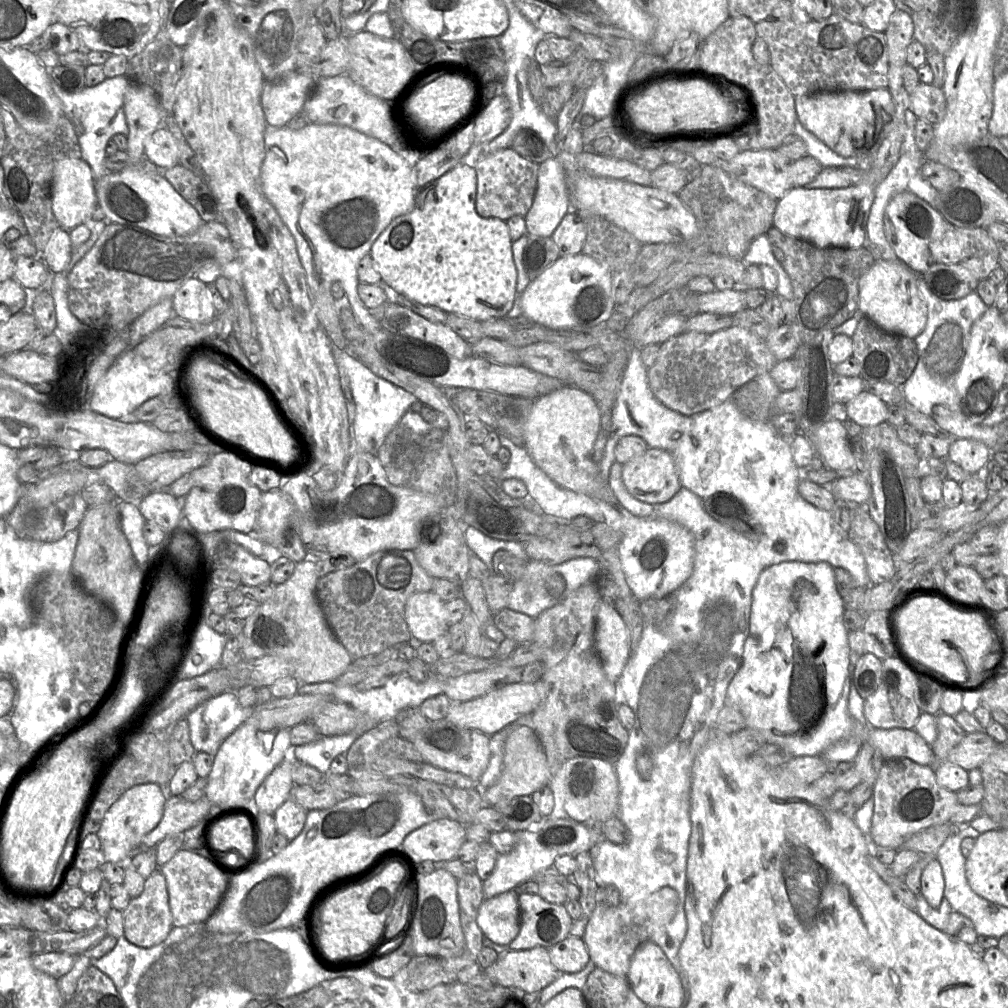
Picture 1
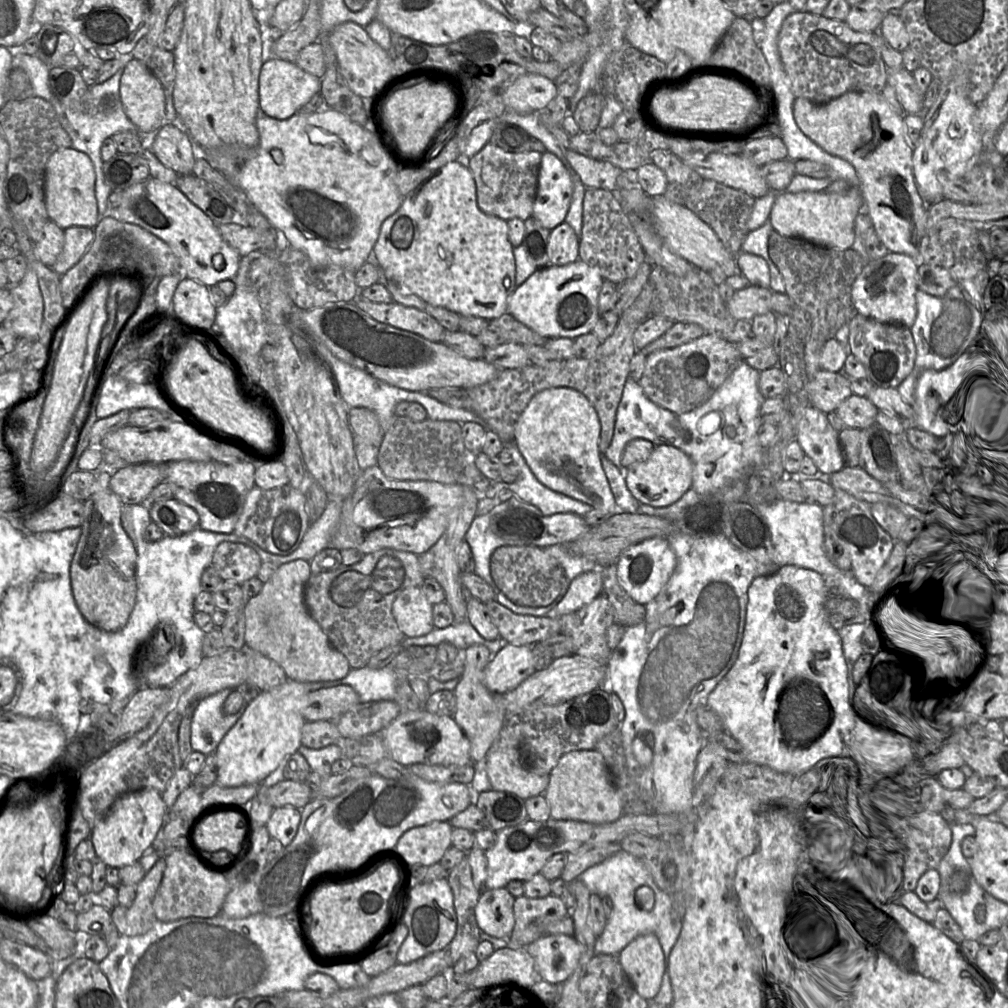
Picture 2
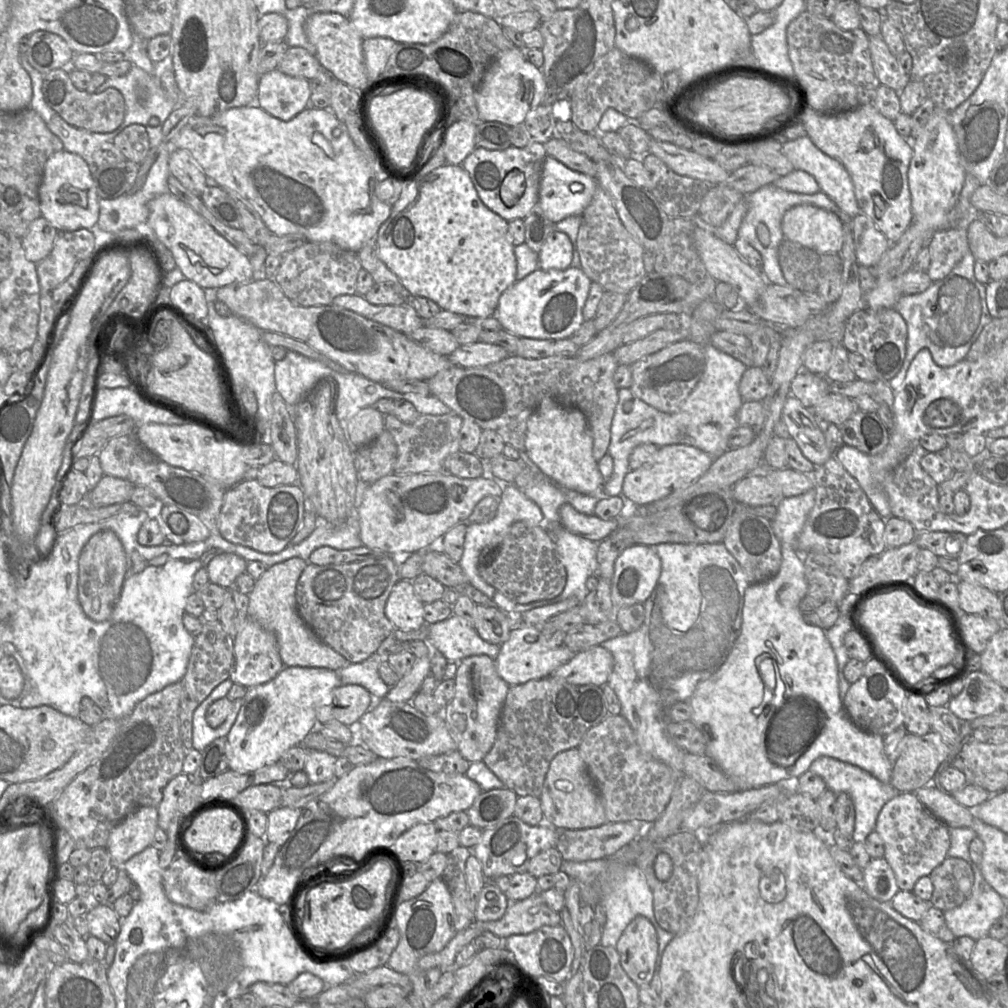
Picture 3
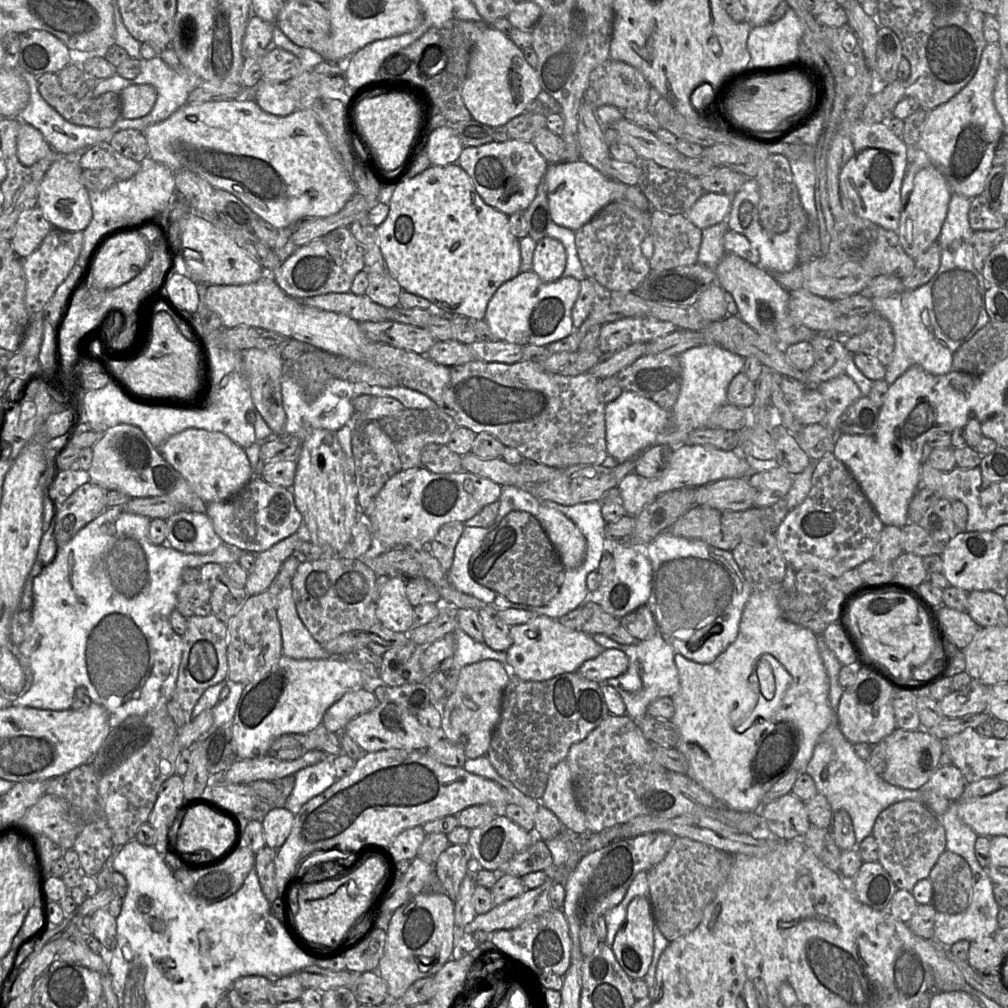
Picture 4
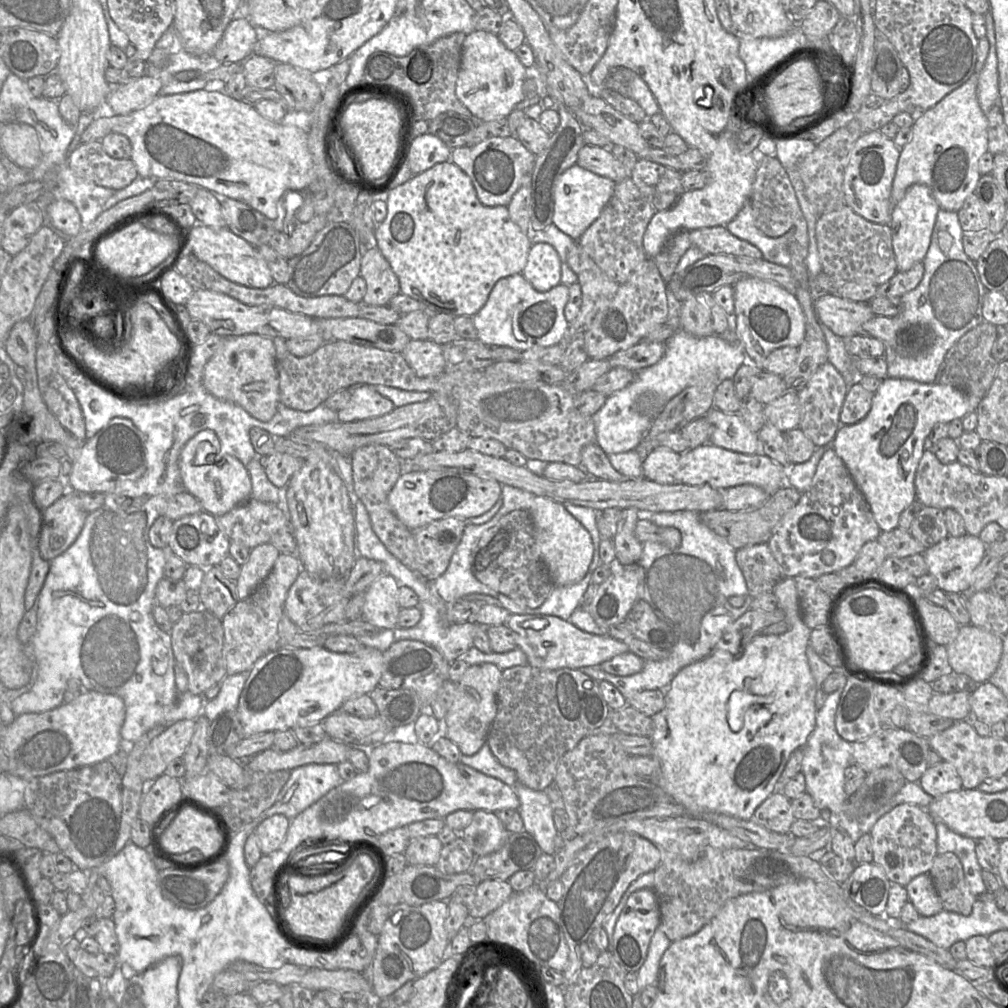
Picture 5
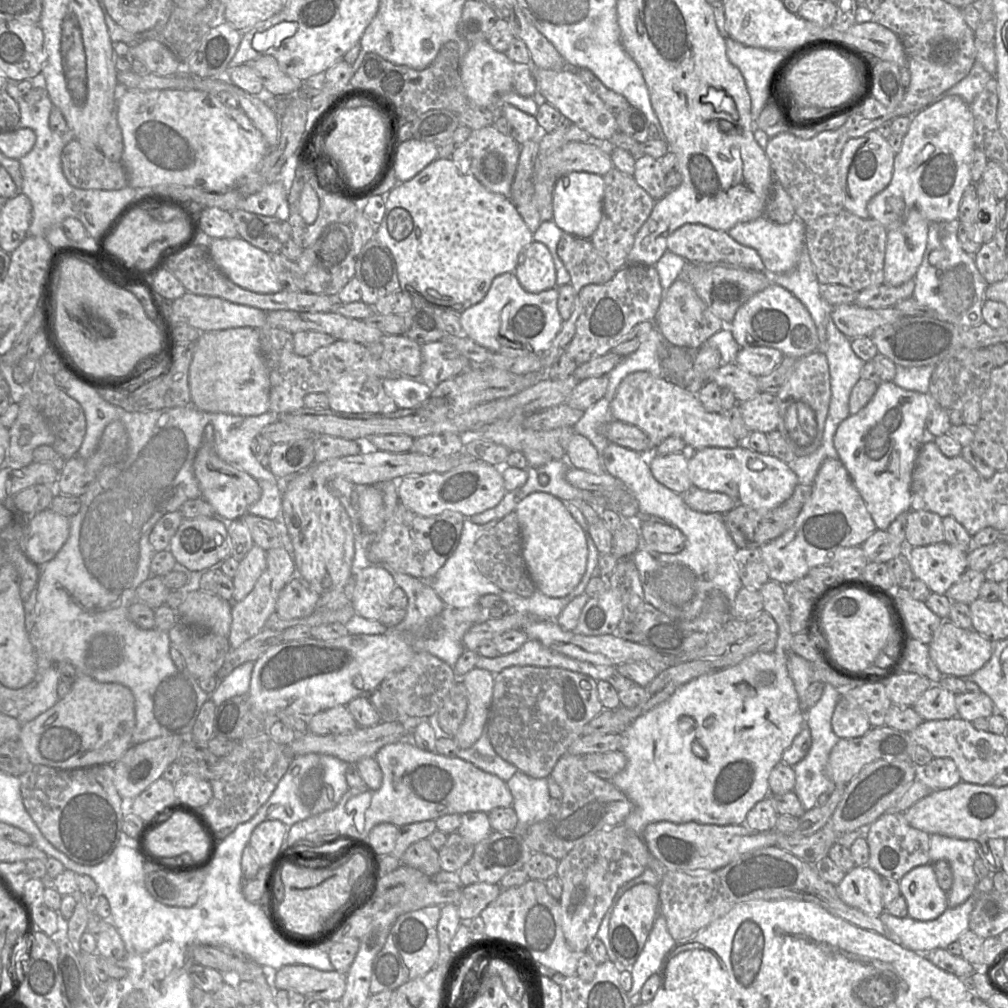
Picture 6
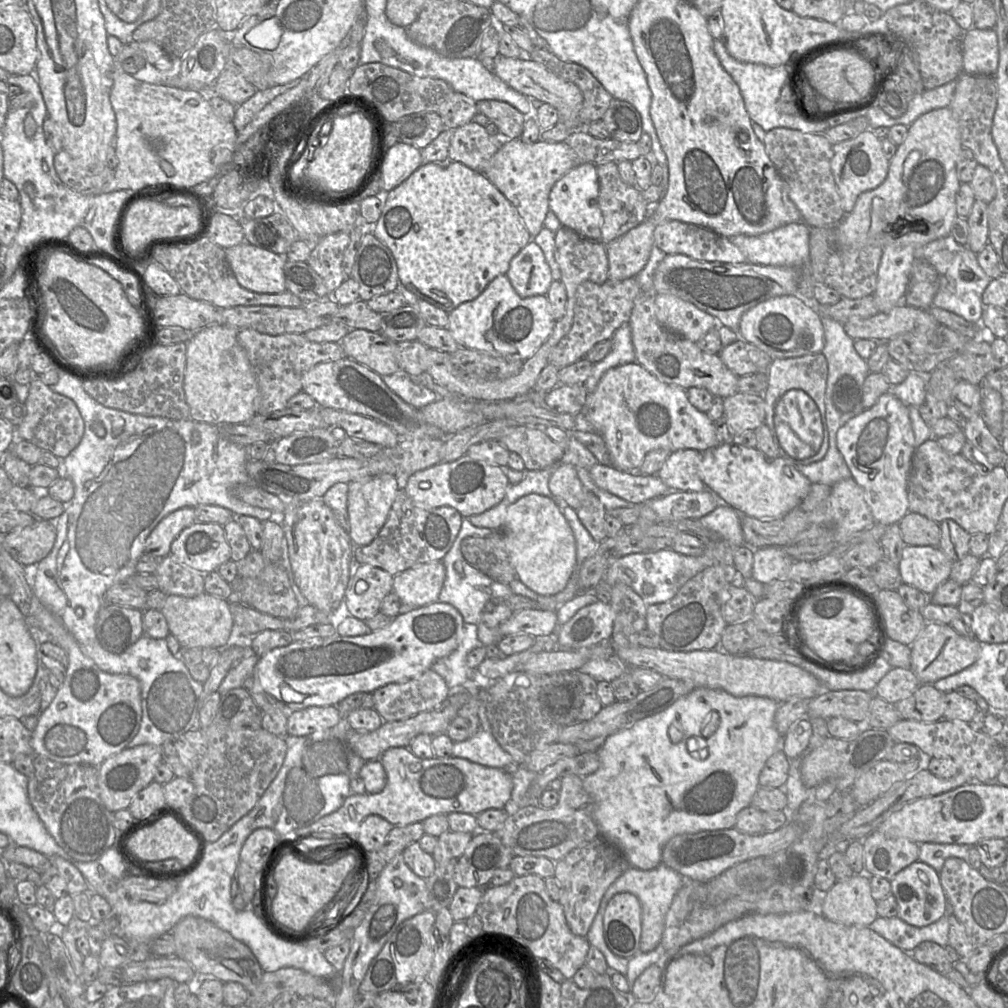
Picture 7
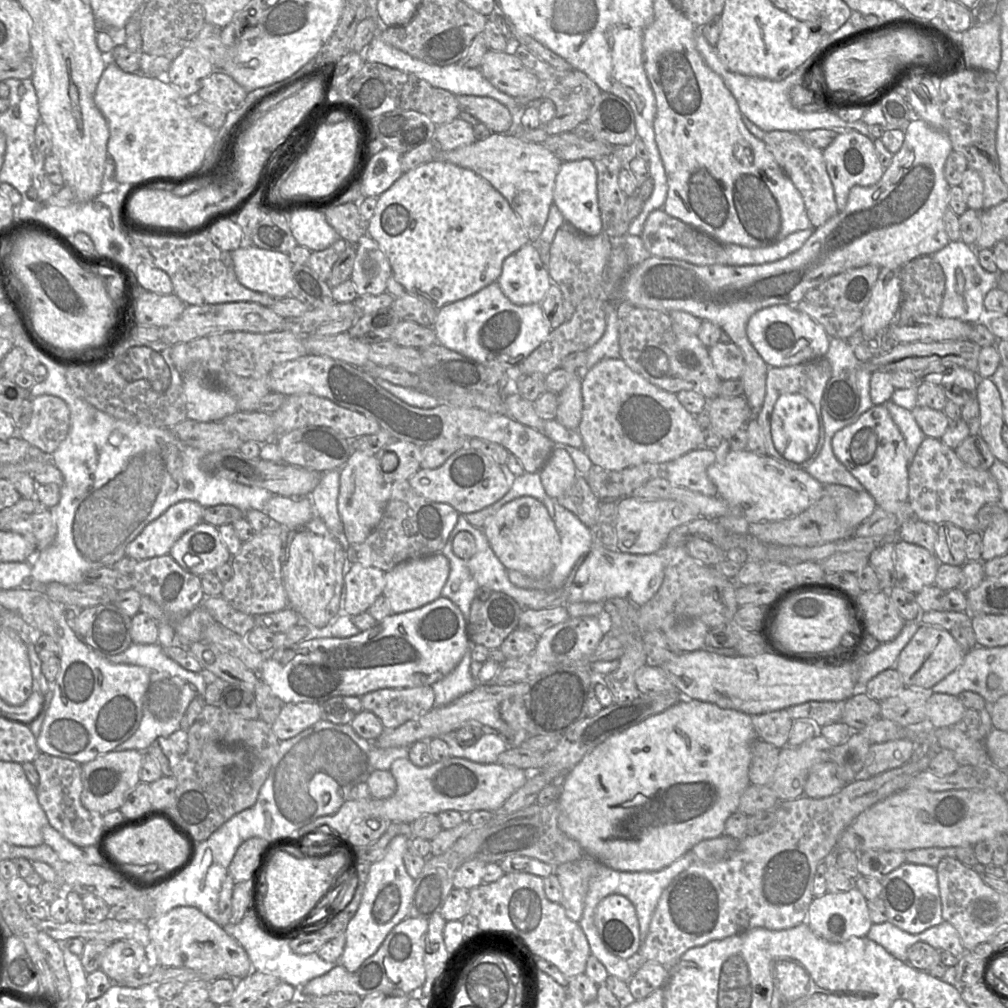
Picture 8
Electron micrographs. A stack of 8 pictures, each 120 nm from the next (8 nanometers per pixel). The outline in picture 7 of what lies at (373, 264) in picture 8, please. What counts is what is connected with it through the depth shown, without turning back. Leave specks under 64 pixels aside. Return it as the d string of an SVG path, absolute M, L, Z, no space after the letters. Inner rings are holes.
M371 231L362 237L350 277L359 285L359 299L364 302L387 294L398 286L398 269L390 249Z

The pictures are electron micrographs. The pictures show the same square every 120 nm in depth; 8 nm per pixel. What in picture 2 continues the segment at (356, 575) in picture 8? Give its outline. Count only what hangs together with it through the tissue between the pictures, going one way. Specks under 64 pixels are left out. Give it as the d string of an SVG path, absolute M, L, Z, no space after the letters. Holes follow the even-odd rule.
M408 587L395 598L392 614L406 637L418 637L435 628L432 607L420 587Z

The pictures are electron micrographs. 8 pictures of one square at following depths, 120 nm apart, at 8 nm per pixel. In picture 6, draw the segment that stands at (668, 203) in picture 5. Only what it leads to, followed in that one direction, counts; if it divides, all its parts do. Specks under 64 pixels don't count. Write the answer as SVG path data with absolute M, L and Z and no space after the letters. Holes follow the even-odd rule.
M649 155L635 158L634 180L646 193L658 201L666 195L665 178L658 159Z

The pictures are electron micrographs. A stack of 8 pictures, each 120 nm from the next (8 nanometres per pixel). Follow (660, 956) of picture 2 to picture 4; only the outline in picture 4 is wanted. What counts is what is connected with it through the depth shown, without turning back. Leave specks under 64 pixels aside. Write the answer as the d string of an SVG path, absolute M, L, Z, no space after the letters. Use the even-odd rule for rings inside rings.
M633 899L611 946L616 960L632 980L643 979L652 962L654 923L649 899Z

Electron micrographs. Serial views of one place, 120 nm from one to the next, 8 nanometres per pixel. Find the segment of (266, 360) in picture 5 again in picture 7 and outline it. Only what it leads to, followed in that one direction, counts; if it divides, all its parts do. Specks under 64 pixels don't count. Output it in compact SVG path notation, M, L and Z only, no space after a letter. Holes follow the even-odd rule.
M214 324L192 333L186 342L186 367L184 393L190 408L190 418L196 422L211 425L231 425L248 423L256 415L258 383L244 349L239 345L239 330Z

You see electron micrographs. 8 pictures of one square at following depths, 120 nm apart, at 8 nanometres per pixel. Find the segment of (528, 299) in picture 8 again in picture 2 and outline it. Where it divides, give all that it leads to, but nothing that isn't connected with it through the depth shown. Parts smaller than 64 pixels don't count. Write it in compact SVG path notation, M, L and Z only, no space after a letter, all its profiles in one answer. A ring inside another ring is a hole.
M563 222L549 236L549 264L563 266L579 259L579 238L573 228Z

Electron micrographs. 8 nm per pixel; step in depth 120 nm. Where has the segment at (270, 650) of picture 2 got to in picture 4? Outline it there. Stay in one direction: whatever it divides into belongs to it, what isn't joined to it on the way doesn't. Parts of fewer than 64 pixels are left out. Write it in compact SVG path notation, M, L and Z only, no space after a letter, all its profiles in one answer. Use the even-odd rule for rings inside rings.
M291 585L277 595L276 614L282 635L282 653L293 659L323 659L330 657L323 646L307 630L296 610Z

